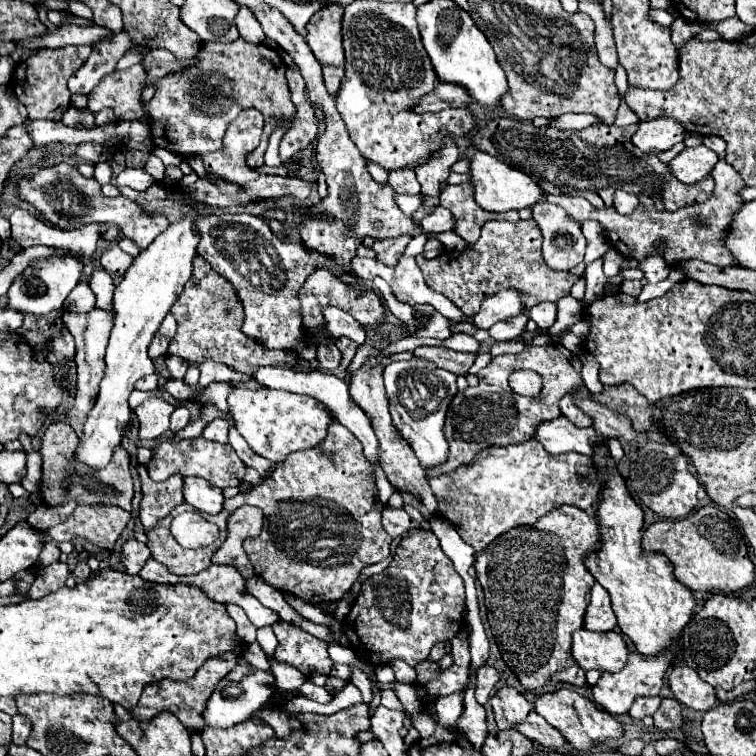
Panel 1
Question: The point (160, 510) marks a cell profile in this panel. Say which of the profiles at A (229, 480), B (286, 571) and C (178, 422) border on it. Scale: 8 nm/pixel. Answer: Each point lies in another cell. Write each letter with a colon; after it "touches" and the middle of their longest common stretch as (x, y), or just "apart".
A: touches (161, 480)
B: touches (156, 523)
C: apart

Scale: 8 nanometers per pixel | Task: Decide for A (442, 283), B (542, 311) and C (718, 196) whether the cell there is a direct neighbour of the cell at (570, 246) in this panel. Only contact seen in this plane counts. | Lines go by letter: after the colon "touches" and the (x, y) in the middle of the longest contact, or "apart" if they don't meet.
A: touches (541, 250)
B: apart
C: touches (563, 210)

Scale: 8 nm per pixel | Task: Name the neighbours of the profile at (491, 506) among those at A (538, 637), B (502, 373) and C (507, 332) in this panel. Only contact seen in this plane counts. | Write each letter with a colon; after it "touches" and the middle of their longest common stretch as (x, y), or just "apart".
A: touches (535, 522)
B: touches (479, 452)
C: apart

